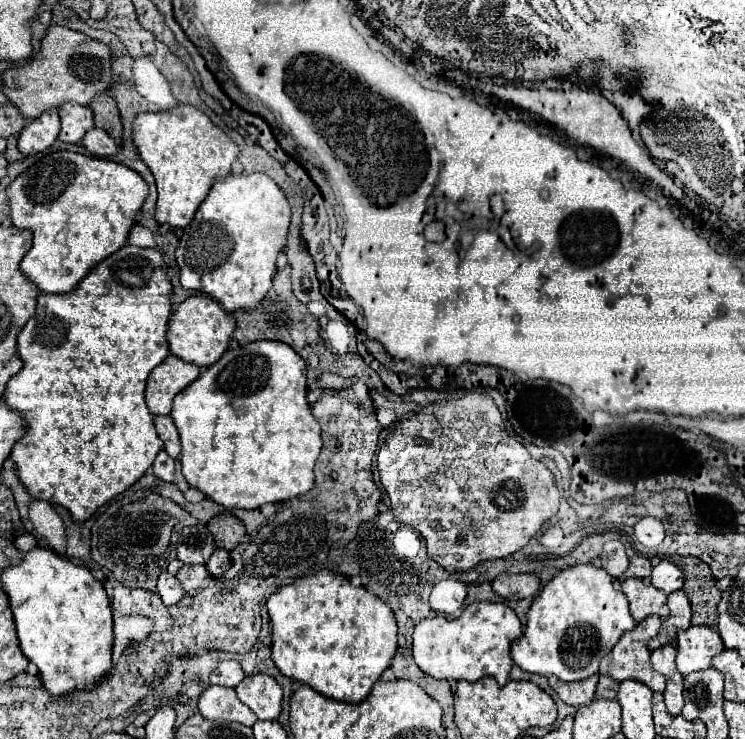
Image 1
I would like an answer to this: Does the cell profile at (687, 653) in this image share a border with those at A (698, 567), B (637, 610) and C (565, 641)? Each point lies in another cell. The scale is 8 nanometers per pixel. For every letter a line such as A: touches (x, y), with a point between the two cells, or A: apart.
A: touches (704, 625)
B: apart
C: apart

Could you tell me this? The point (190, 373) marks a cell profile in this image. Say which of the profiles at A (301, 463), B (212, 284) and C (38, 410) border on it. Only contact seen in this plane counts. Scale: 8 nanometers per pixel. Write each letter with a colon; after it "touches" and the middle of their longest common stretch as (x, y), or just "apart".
A: touches (181, 391)
B: apart
C: touches (146, 384)

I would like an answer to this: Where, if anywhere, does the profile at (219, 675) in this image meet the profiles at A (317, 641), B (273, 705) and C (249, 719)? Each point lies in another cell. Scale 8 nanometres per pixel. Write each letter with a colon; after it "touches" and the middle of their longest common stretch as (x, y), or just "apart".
A: apart
B: touches (240, 680)
C: touches (222, 686)

